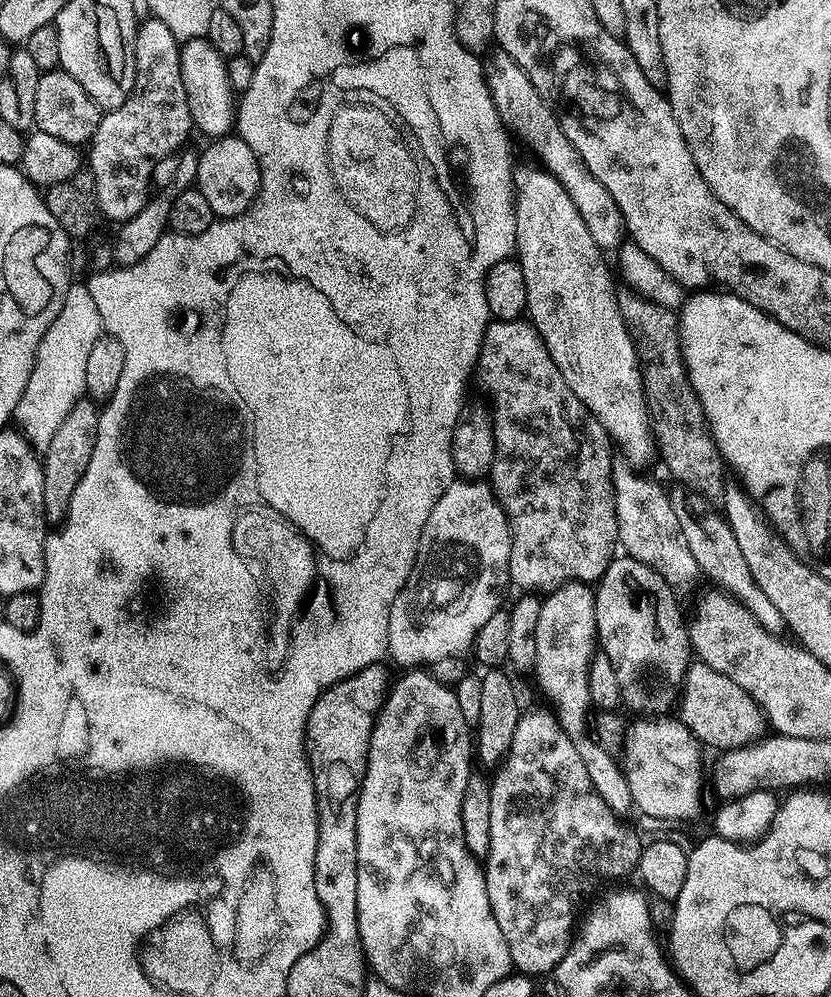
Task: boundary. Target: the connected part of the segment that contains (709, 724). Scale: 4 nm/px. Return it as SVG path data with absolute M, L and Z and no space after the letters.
M699 662L688 665L688 676L678 701L678 716L701 745L709 744L715 750L740 748L761 739L766 732L766 717L756 699L726 678L726 674Z

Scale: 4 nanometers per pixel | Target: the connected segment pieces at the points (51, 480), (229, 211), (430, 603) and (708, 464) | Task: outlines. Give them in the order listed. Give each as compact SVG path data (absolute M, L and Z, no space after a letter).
M81 398L66 414L62 426L54 434L48 449L42 452L44 466L44 518L49 525L63 525L68 516L68 507L74 498L74 490L78 490L78 482L82 482L82 474L90 466L90 458L94 454L94 446L98 438L98 422L101 409L91 399Z
M229 134L211 141L212 144L196 161L196 179L194 187L210 202L213 217L227 218L242 214L252 205L252 199L260 189L260 167L254 150L246 146L239 135Z
M467 478L452 483L446 494L434 502L434 510L430 510L430 518L426 518L426 526L418 542L412 575L390 606L387 655L405 664L403 667L408 670L432 666L428 664L444 664L459 656L467 657L472 651L478 630L482 630L493 614L501 611L500 599L504 596L504 587L510 584L508 563L511 549L512 531L491 487L480 480Z
M631 290L617 291L616 301L642 369L644 404L648 408L648 423L652 426L658 460L668 467L677 485L700 495L713 506L719 505L724 499L726 465L718 446L712 441L708 419L704 417L702 406L688 380L688 371L684 369L677 313Z

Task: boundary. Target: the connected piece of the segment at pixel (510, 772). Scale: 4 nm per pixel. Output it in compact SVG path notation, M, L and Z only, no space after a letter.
M547 707L536 708L533 712L525 711L520 717L518 726L514 730L514 736L510 742L509 750L504 755L495 769L496 777L492 780L492 788L488 780L479 770L473 771L466 782L466 790L462 794L462 834L466 838L466 846L477 858L484 858L488 852L488 864L483 865L484 881L486 882L486 894L490 898L490 906L494 910L494 918L498 918L498 926L502 930L502 938L506 938L506 946L510 946L510 958L513 969L517 973L523 973L531 978L538 976L547 977L562 962L562 958L568 952L568 946L574 939L574 925L576 920L576 903L583 892L592 892L603 880L612 880L623 872L628 872L640 863L640 850L642 836L630 823L623 824L621 817L598 794L594 788L594 782L590 782L590 774L586 774L586 762L582 762L582 754L574 750L574 742L566 738L562 726L557 722L555 715Z

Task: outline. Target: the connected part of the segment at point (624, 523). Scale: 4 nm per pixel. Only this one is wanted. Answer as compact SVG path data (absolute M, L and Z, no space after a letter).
M627 460L612 461L612 485L616 495L616 517L618 518L618 544L625 553L646 566L650 566L673 589L688 588L702 580L702 573L694 555L687 548L686 537L679 526L678 515L674 514L669 493L662 485L640 476Z

